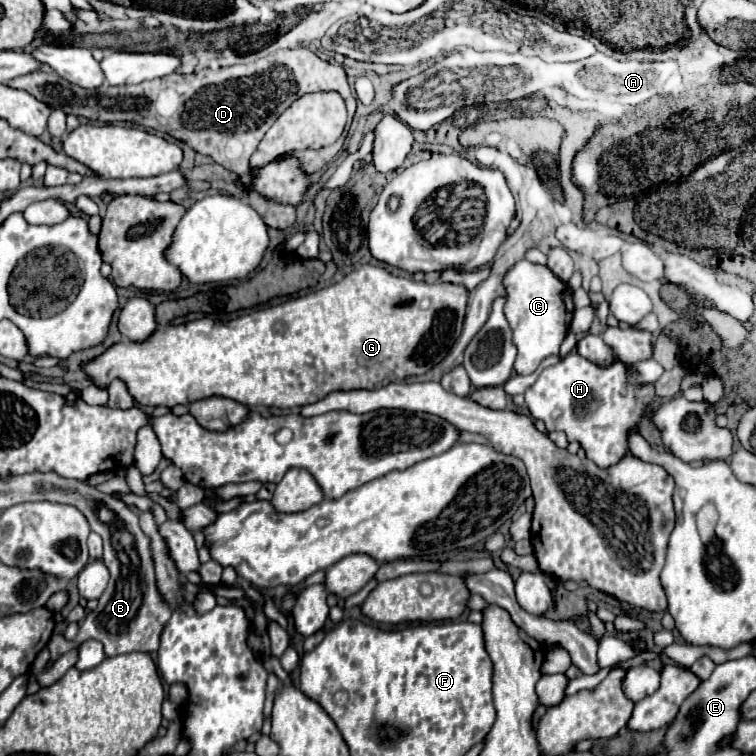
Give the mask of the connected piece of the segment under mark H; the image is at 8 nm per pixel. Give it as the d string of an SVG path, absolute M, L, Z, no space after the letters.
M569 353L567 357L559 359L557 365L551 365L543 369L539 379L525 391L525 403L533 419L539 419L545 423L547 431L563 431L571 441L577 441L581 449L587 453L587 457L597 463L597 467L611 467L617 463L617 459L623 459L629 455L629 431L639 431L643 415L651 413L651 405L655 401L655 385L653 387L627 387L627 393L621 393L621 387L625 387L625 379L629 379L629 367L621 363L621 359L613 357L611 365L599 365L593 363L579 353Z

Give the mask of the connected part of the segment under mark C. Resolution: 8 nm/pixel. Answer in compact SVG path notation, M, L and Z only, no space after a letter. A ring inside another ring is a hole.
M519 261L511 271L505 273L505 317L513 329L513 343L517 345L515 371L519 375L533 373L539 363L549 355L559 355L559 345L567 335L573 317L573 299L567 283L557 279L545 265L531 261Z

